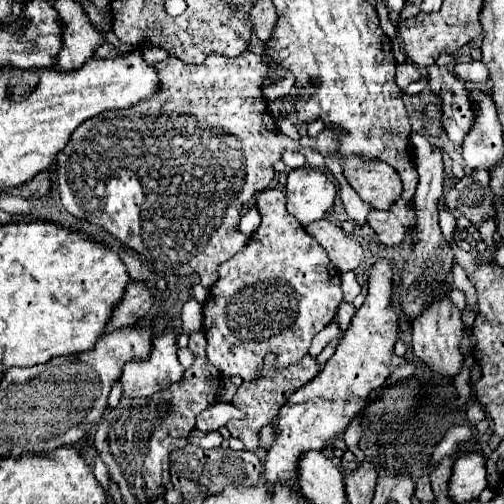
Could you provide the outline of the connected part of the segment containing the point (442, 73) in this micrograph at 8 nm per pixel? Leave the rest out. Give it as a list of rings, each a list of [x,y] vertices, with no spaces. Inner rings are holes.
[[[439,65],[427,66],[429,89],[437,93],[443,101],[443,129],[453,143],[463,143],[465,135],[471,131],[477,119],[477,107],[473,107],[473,99],[463,83],[447,71],[447,67]]]

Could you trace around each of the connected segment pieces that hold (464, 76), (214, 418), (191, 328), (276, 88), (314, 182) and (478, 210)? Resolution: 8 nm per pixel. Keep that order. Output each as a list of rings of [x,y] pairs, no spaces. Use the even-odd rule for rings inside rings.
[[[469,61],[469,63],[455,63],[455,74],[463,82],[487,81],[489,71],[481,61]]]
[[[213,403],[205,411],[197,415],[197,429],[201,431],[217,431],[221,425],[225,425],[229,419],[239,419],[243,413],[233,403]]]
[[[189,299],[183,305],[183,333],[185,335],[193,335],[197,331],[203,329],[203,305],[197,303],[195,299]]]
[[[284,68],[277,83],[263,88],[263,95],[265,95],[265,99],[267,99],[268,103],[271,103],[271,101],[279,97],[287,98],[294,83],[294,75],[288,69]]]
[[[299,167],[287,177],[287,211],[305,227],[333,207],[335,183],[319,169]]]
[[[473,171],[457,181],[455,191],[457,209],[451,209],[467,217],[473,225],[495,217],[495,195],[491,189],[489,171]]]

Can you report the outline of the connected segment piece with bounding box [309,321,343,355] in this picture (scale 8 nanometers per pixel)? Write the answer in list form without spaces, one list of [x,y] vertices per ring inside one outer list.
[[[331,321],[315,339],[313,339],[313,343],[311,343],[311,355],[319,355],[321,351],[323,351],[323,347],[327,345],[327,343],[331,343],[333,339],[339,339],[343,335],[343,331],[341,331],[341,327],[335,323],[335,321]]]

